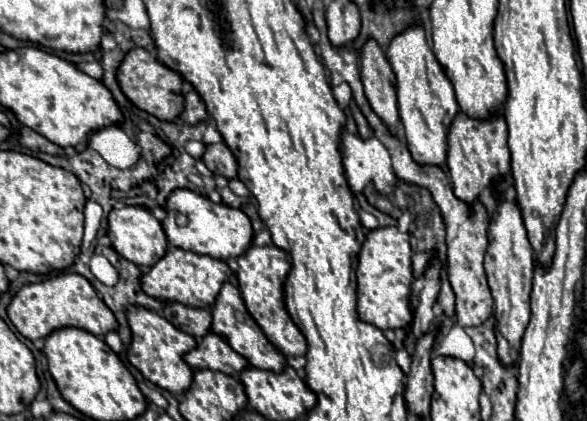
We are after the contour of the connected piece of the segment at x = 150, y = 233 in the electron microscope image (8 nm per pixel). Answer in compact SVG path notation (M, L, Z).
M124 206L120 210L112 210L108 216L108 236L112 240L114 250L136 266L152 266L168 250L168 240L162 230L162 224L146 208Z

